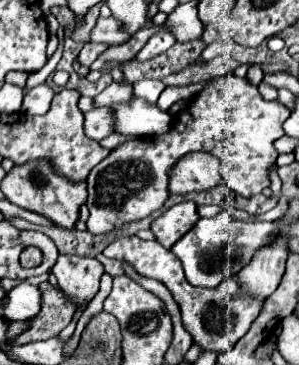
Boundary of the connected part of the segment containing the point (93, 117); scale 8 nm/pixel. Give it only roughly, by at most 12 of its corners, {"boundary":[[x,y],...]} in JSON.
{"boundary":[[110,106],[86,112],[86,136],[102,140],[114,132]]}

